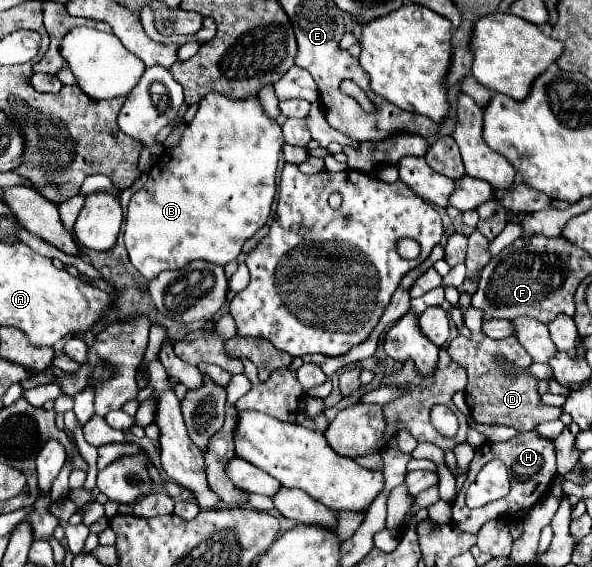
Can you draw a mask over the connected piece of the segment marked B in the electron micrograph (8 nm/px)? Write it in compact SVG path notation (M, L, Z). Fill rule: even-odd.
M209 93L209 95L205 95L199 101L199 109L197 109L195 117L191 119L191 123L185 127L185 131L181 135L181 141L177 143L177 147L173 147L171 151L165 151L155 161L155 165L147 173L147 179L145 179L143 187L129 201L123 239L125 239L125 247L127 247L127 253L129 253L129 259L131 259L133 267L145 279L151 281L161 271L165 271L165 269L183 269L185 265L189 265L195 259L205 259L205 261L217 263L217 265L227 265L229 261L237 259L237 255L241 253L245 241L249 237L253 237L267 223L267 219L269 219L271 203L273 203L273 197L275 197L275 173L277 173L277 163L279 163L279 153L281 153L283 143L285 143L285 139L283 139L283 133L281 133L279 123L273 121L271 117L267 117L267 113L263 111L263 107L259 103L259 97L247 97L245 101L233 101L233 99L223 97L221 93Z

